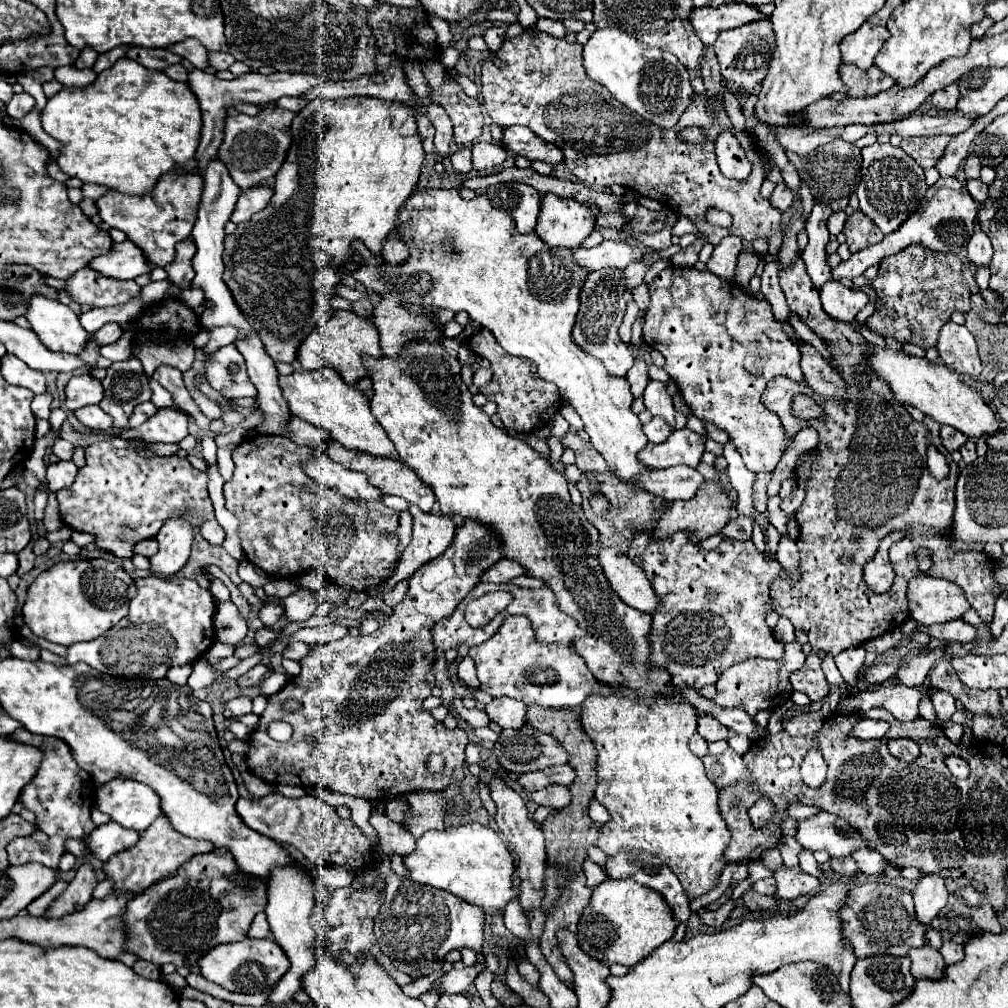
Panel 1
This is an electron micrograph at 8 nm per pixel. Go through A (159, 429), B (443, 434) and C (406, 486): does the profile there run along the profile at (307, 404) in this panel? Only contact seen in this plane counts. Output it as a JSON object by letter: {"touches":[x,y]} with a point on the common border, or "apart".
{"A":"apart","B":{"touches":[383,428]},"C":{"touches":[363,450]}}

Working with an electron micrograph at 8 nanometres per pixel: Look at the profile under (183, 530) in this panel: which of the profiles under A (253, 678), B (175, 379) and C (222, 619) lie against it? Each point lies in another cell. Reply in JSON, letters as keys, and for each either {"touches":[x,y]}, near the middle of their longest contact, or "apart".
{"A":"apart","B":"apart","C":"apart"}

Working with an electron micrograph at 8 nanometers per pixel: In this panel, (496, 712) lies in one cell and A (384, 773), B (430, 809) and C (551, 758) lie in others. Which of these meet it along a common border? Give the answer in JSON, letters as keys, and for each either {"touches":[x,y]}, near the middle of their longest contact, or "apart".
{"A":"apart","B":"apart","C":{"touches":[513,728]}}

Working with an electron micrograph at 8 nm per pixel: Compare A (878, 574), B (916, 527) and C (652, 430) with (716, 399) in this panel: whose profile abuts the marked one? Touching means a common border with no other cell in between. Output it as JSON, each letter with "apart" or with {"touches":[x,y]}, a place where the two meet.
{"A":"apart","B":{"touches":[774,411]},"C":"apart"}

